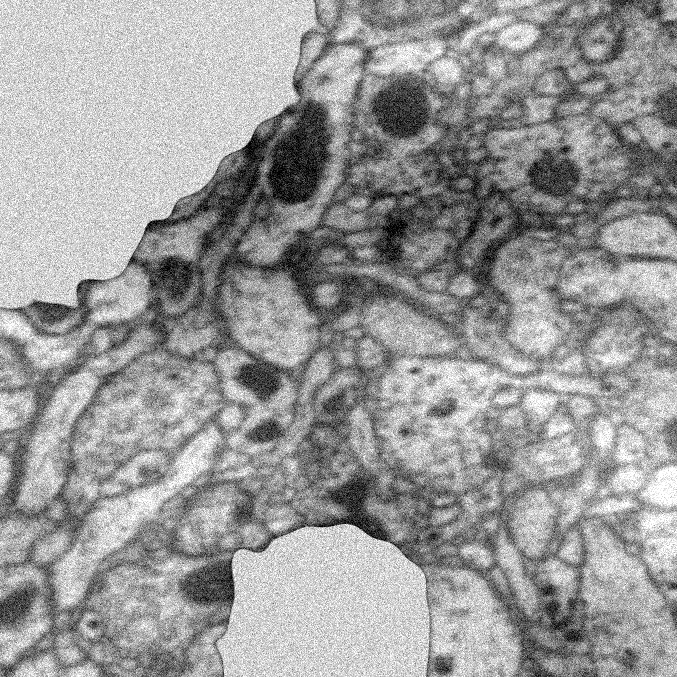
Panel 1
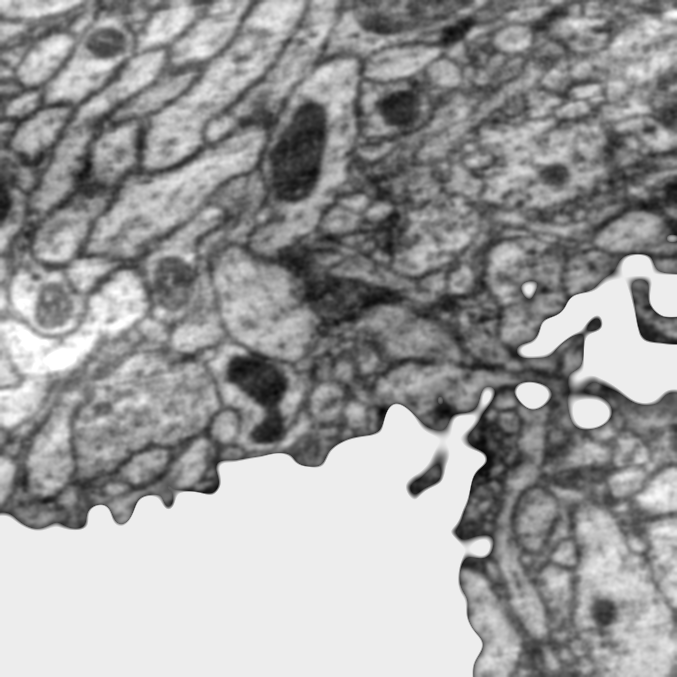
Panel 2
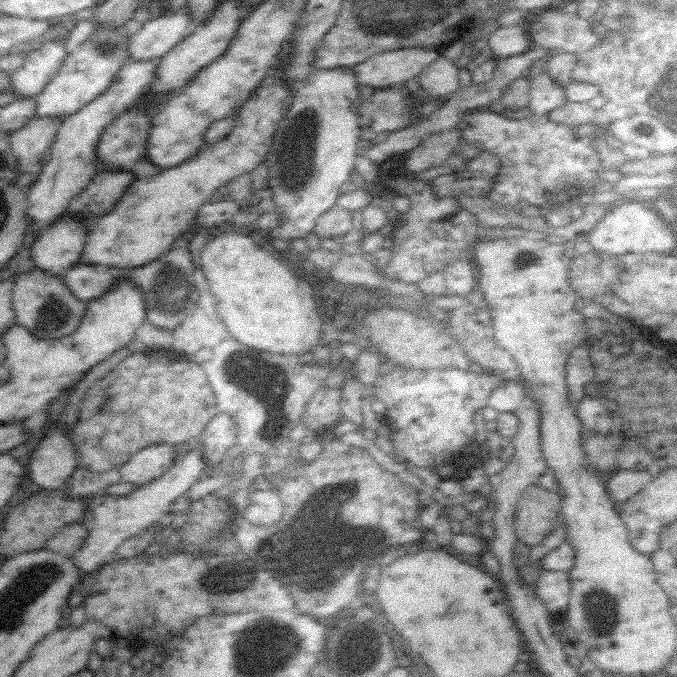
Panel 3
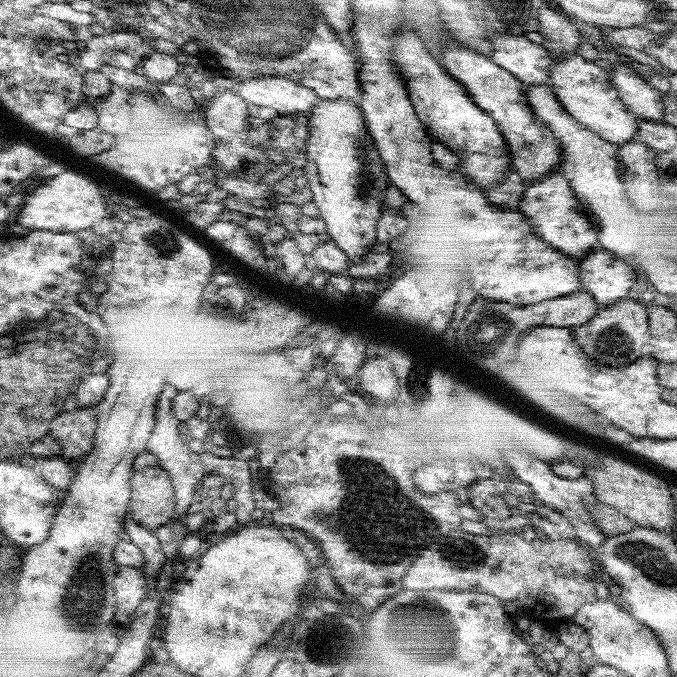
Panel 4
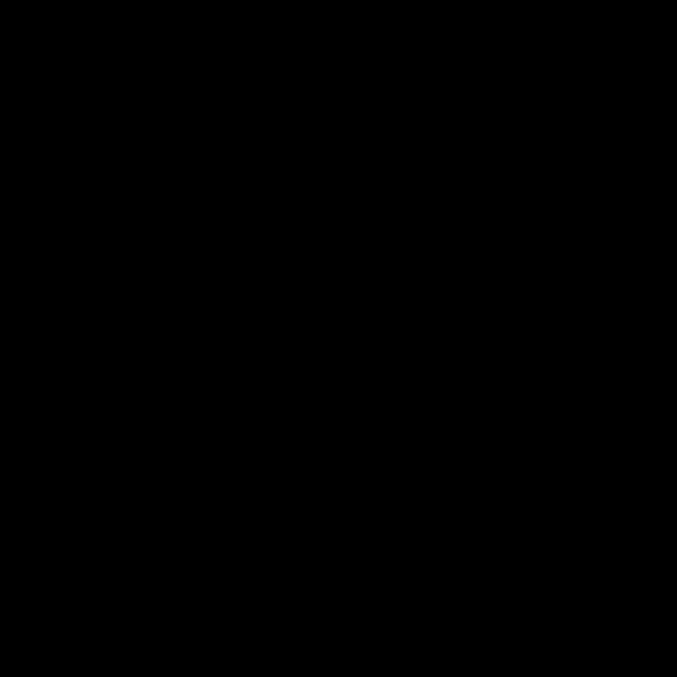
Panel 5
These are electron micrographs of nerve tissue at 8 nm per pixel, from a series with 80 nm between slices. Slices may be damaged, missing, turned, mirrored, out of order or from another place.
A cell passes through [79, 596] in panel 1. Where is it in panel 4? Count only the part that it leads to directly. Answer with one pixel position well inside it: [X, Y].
[572, 500]

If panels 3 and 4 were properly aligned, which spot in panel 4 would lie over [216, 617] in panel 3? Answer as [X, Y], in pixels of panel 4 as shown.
[473, 596]

